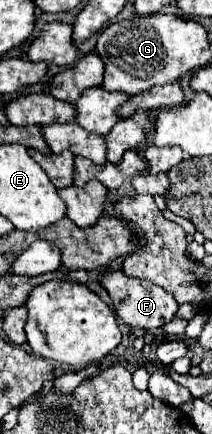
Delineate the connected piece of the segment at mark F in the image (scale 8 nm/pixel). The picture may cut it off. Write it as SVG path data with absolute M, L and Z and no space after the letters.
M109 272L101 278L101 284L109 292L113 306L115 306L117 314L121 316L121 320L133 328L161 328L163 324L171 322L177 314L179 304L175 302L175 298L167 290L153 286L153 282L129 278L123 272Z

